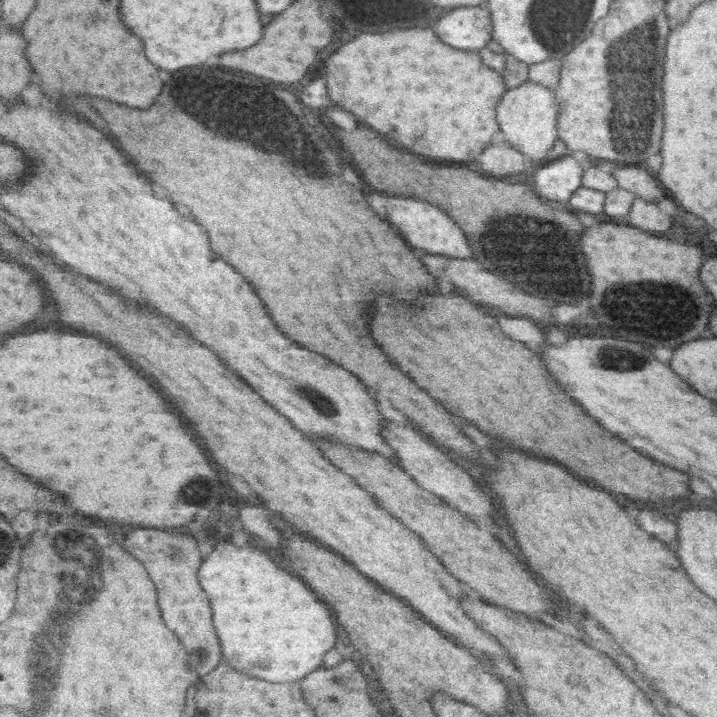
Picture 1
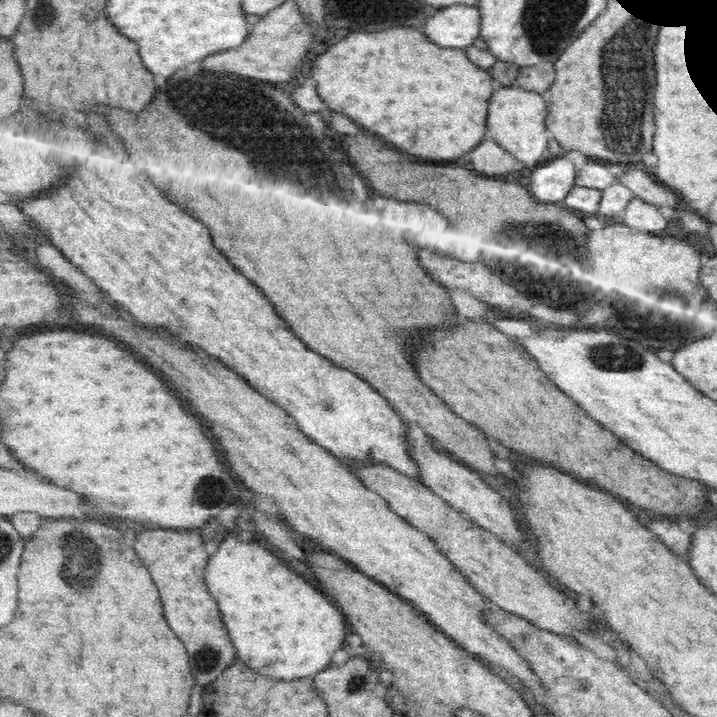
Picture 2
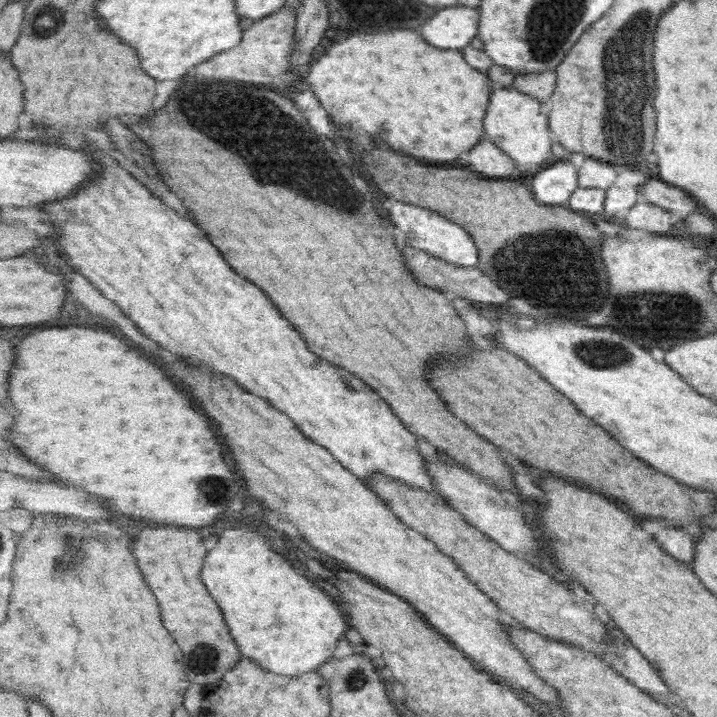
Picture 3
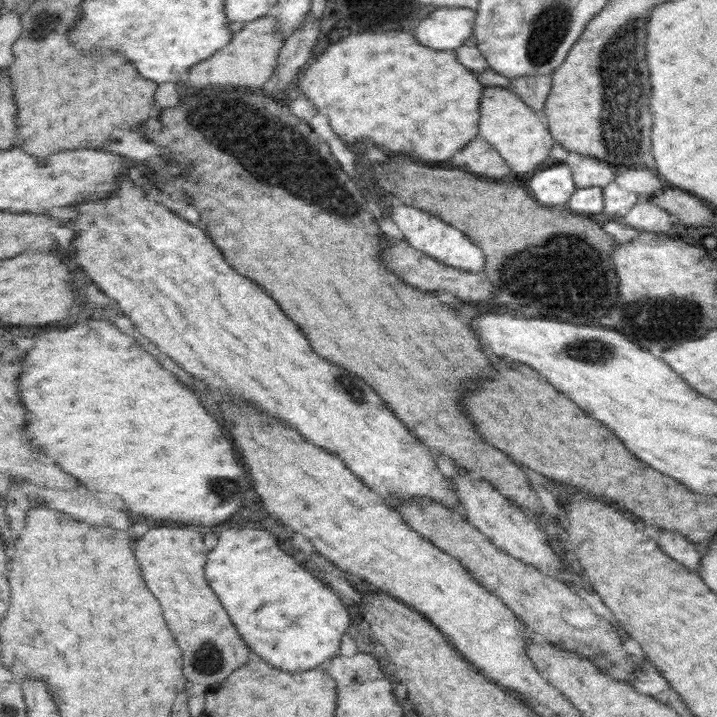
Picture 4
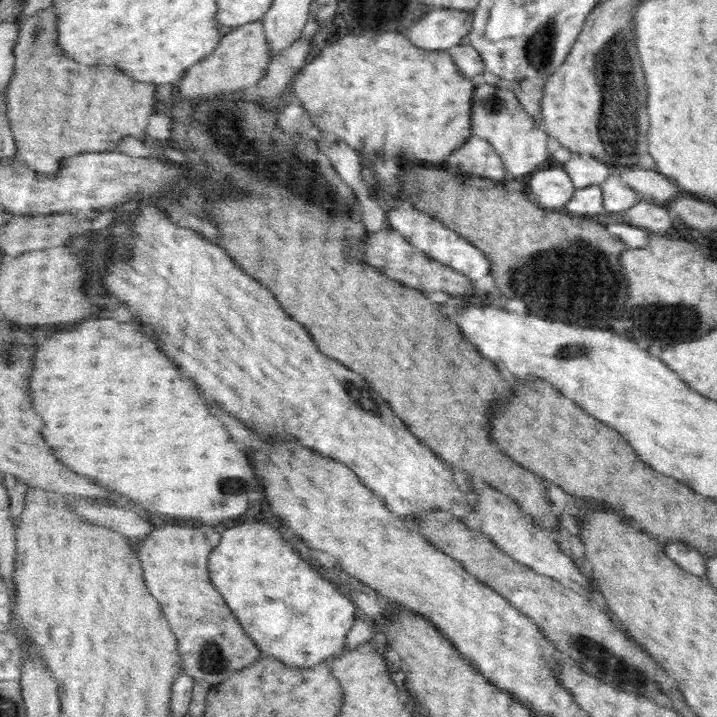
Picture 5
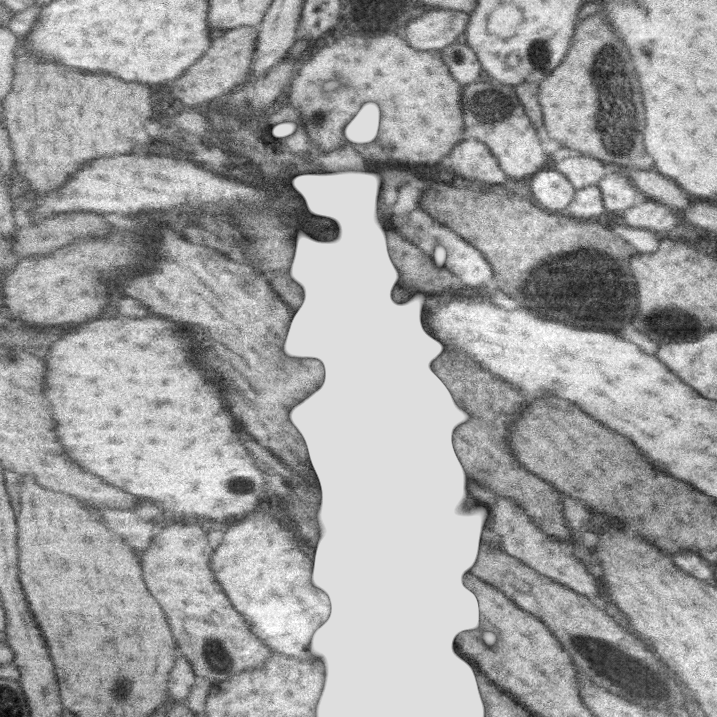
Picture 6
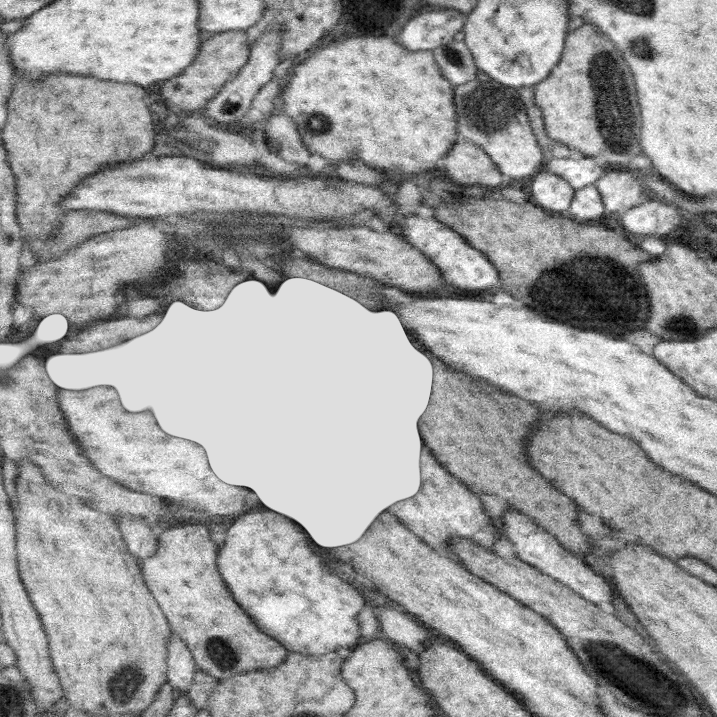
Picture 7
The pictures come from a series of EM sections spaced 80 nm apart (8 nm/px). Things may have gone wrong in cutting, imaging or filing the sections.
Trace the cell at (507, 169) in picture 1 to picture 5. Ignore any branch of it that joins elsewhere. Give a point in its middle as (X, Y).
(479, 157)

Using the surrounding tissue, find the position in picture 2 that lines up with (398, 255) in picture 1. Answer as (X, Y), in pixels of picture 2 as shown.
(403, 256)

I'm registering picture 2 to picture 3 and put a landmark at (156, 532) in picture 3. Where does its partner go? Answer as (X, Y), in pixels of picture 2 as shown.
(161, 533)

